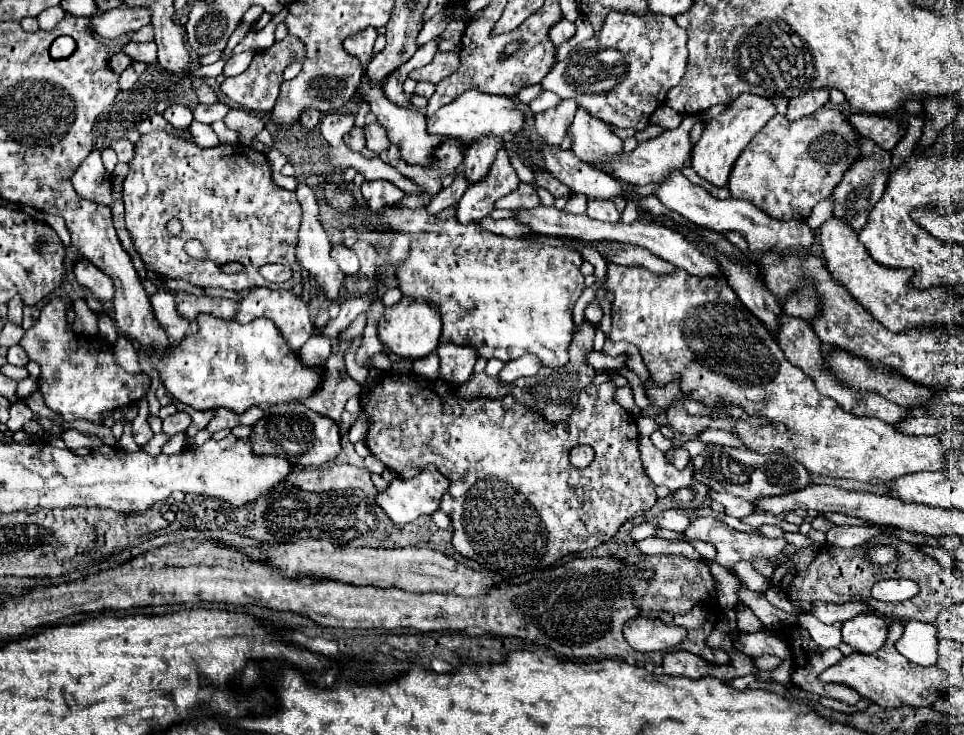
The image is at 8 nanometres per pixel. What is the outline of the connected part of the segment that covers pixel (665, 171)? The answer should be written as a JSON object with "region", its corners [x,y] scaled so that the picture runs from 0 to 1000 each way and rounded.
{"region":[[[711,156],[706,173],[702,173],[698,178],[688,178],[684,186],[663,195],[657,208],[646,208],[644,214],[636,216],[634,227],[636,227],[638,241],[642,241],[650,249],[657,249],[657,252],[673,252],[673,249],[686,249],[696,235],[706,233],[709,227],[715,227],[717,224],[717,205],[719,205],[715,178],[721,170],[721,165],[725,165],[725,156]]]}

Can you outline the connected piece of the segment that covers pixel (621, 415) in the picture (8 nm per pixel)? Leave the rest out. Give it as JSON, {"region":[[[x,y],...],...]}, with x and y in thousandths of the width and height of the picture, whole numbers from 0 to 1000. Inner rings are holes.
{"region":[[[410,491],[406,494],[406,502],[399,505],[395,510],[395,518],[391,521],[391,527],[381,529],[374,535],[374,554],[381,565],[381,595],[379,603],[383,608],[383,614],[408,644],[412,644],[416,652],[426,652],[430,646],[435,646],[443,633],[451,633],[455,644],[460,644],[468,657],[470,657],[470,744],[480,755],[487,758],[491,763],[495,763],[501,774],[505,774],[507,780],[513,780],[522,788],[532,785],[532,782],[540,782],[540,780],[553,780],[553,777],[561,777],[570,769],[574,769],[576,763],[580,763],[586,755],[592,752],[603,752],[603,750],[611,750],[617,747],[619,741],[623,741],[623,736],[632,736],[634,731],[638,731],[640,720],[655,703],[659,701],[667,701],[671,698],[679,682],[679,660],[677,654],[673,654],[673,649],[669,646],[669,638],[665,633],[665,622],[663,622],[663,586],[661,586],[661,573],[659,567],[648,559],[638,543],[638,521],[630,518],[623,524],[609,524],[603,535],[601,535],[601,546],[592,562],[592,567],[588,567],[582,576],[570,576],[565,573],[561,565],[553,562],[549,554],[543,554],[540,548],[536,548],[532,543],[532,537],[526,540],[518,540],[518,543],[507,543],[507,540],[493,540],[493,543],[476,543],[472,540],[474,529],[466,529],[466,524],[462,524],[462,518],[457,518],[457,513],[453,516],[439,516],[435,510],[428,507],[428,491]],[[594,605],[613,605],[617,611],[617,624],[609,638],[599,638],[590,630],[590,614]]]}

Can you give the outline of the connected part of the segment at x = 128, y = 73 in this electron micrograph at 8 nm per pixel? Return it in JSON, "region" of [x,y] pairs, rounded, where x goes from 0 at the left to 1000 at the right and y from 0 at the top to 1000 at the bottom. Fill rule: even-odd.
{"region":[[[138,91],[130,94],[130,97],[123,102],[123,118],[126,118],[128,124],[134,124],[134,121],[140,116],[140,110],[142,110],[142,99],[138,97]]]}

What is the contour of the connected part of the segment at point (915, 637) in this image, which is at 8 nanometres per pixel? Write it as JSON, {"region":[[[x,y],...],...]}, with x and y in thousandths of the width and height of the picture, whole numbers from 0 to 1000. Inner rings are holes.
{"region":[[[939,845],[937,867],[930,872],[930,886],[953,905],[968,905],[972,899],[972,864],[966,848]]]}

